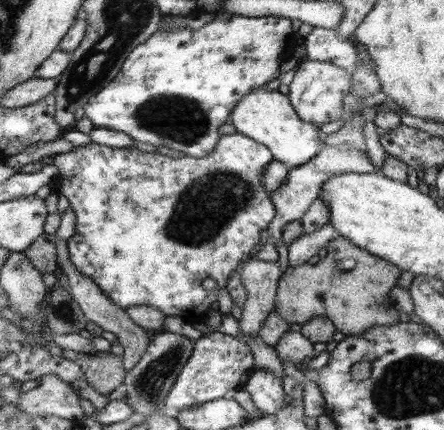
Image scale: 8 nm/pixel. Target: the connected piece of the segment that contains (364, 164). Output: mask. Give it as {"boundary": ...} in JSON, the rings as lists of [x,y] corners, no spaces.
{"boundary":[[[323,149],[317,152],[317,155],[307,161],[306,164],[289,167],[288,174],[285,181],[276,189],[270,192],[275,206],[275,217],[268,227],[269,239],[274,243],[275,241],[282,241],[282,231],[287,223],[291,221],[300,221],[301,217],[305,215],[308,207],[318,199],[322,183],[329,177],[335,174],[345,172],[357,173],[379,173],[379,169],[370,162],[368,155],[359,151],[358,149]]]}

